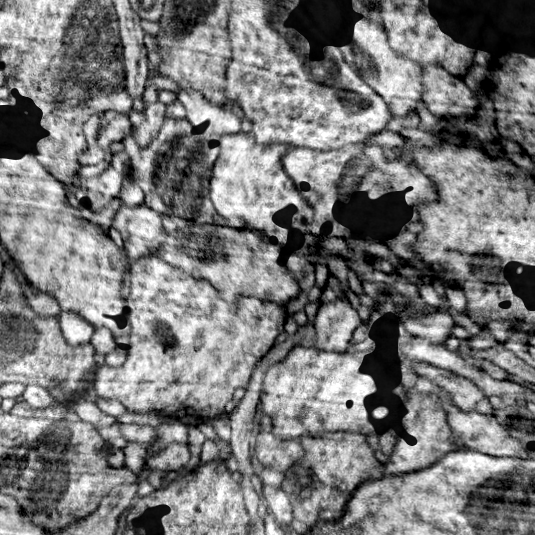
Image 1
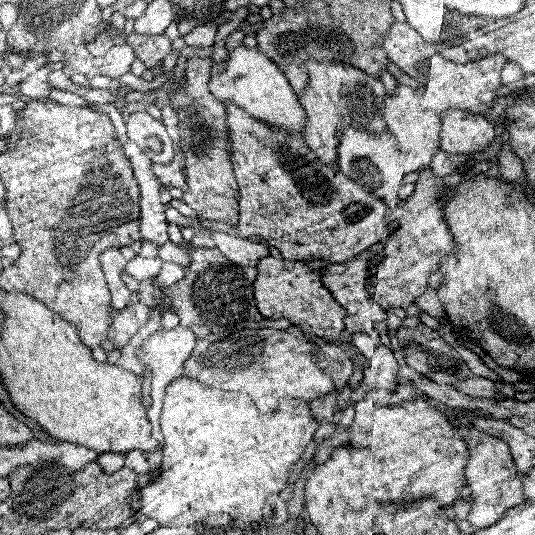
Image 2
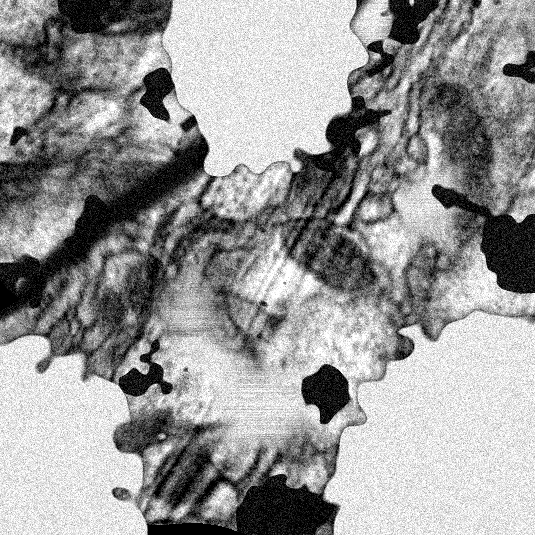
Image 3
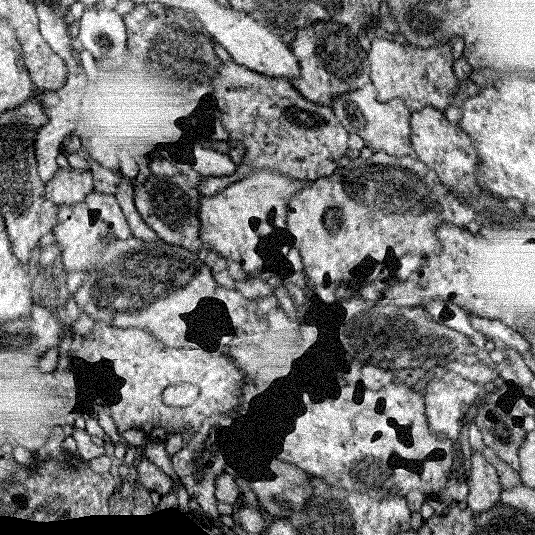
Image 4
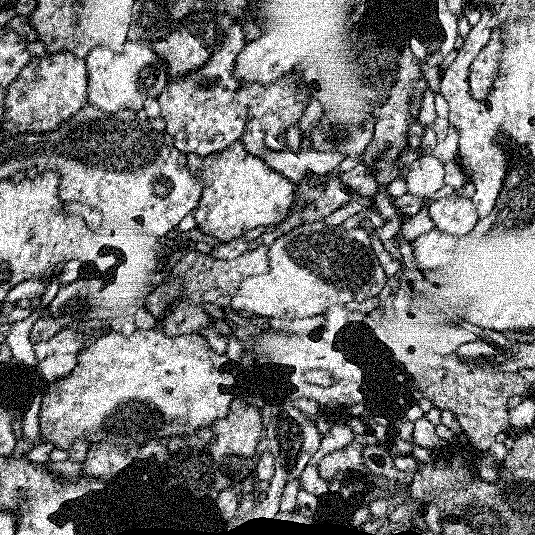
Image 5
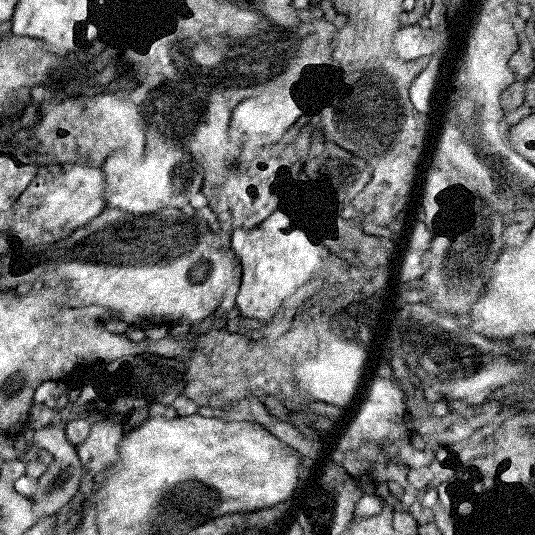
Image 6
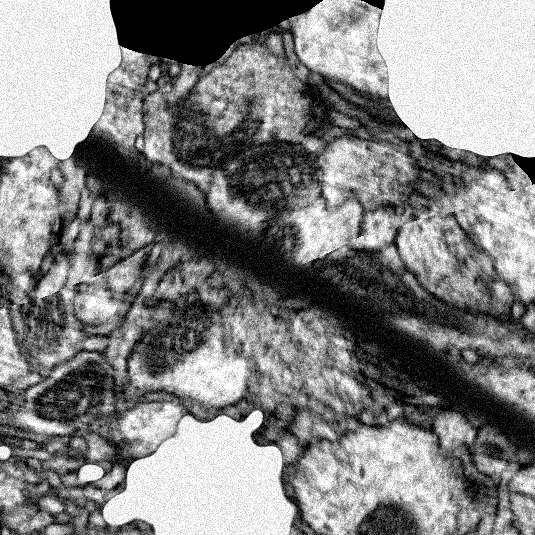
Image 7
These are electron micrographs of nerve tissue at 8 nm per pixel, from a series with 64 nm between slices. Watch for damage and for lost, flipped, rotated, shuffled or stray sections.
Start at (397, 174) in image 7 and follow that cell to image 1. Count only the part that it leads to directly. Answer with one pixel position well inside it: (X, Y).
(411, 29)

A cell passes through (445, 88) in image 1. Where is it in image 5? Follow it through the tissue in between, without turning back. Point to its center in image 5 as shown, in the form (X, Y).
(48, 91)

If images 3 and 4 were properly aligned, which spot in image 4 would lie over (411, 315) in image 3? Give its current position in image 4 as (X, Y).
(59, 331)

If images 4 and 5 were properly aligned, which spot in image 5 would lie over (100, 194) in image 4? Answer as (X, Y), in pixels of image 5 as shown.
(419, 220)

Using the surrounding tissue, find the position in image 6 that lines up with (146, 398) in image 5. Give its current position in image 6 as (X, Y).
(198, 479)

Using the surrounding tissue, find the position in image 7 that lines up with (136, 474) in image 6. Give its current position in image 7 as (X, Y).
(424, 477)

